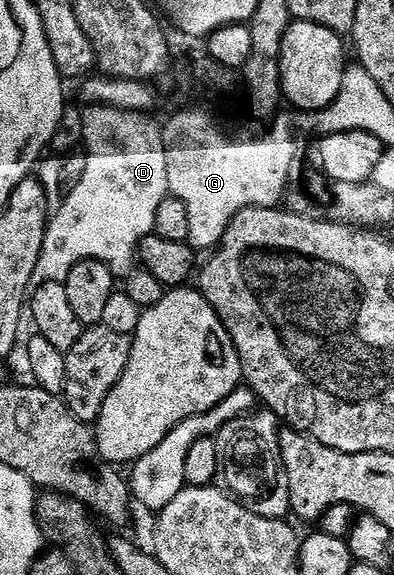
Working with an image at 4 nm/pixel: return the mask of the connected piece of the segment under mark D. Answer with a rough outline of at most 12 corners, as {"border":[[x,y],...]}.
{"border":[[84,109],[87,169],[31,288],[79,261],[125,277],[169,195],[162,128]]}

